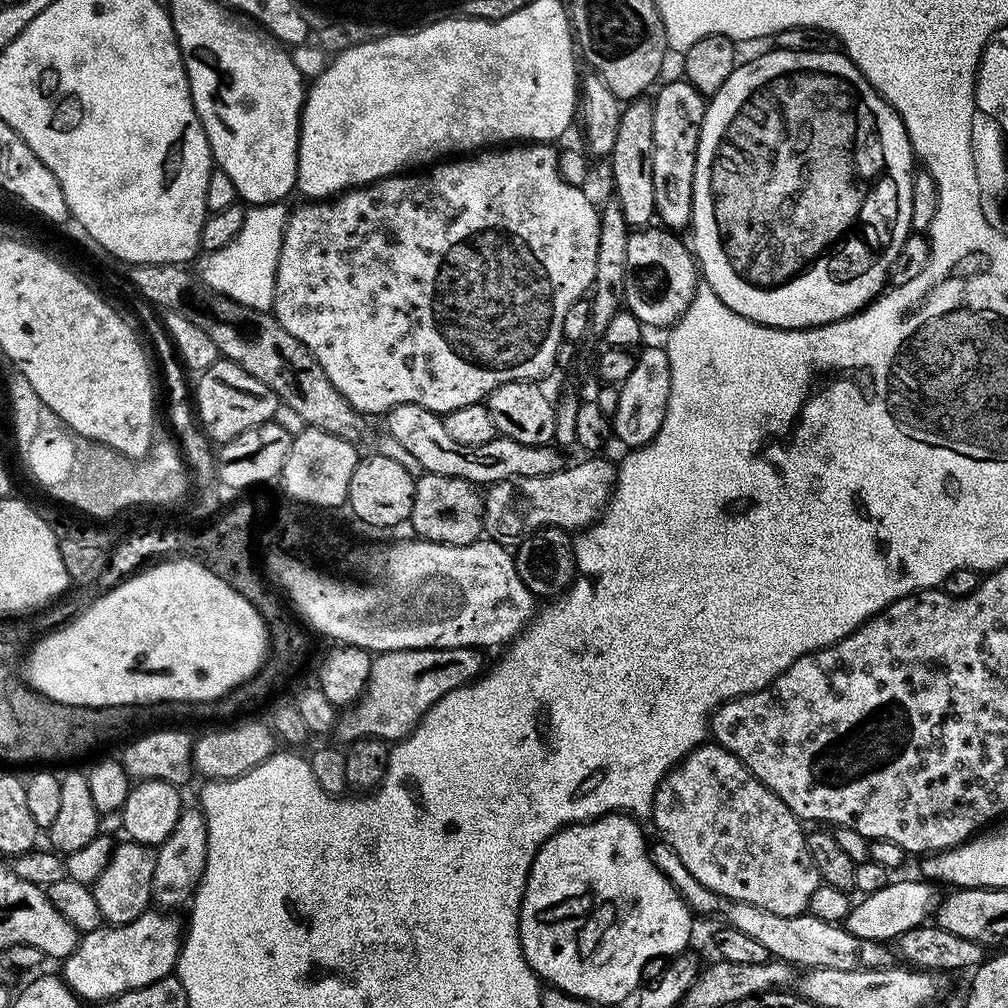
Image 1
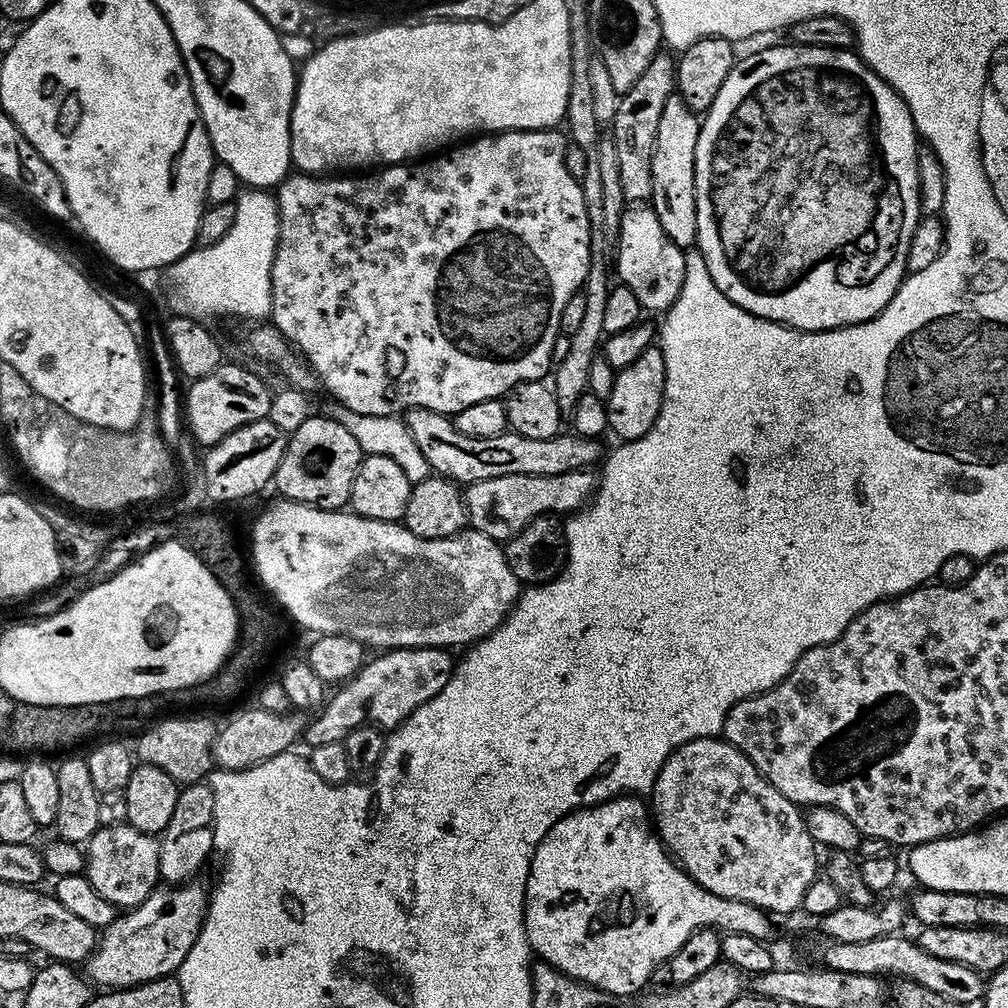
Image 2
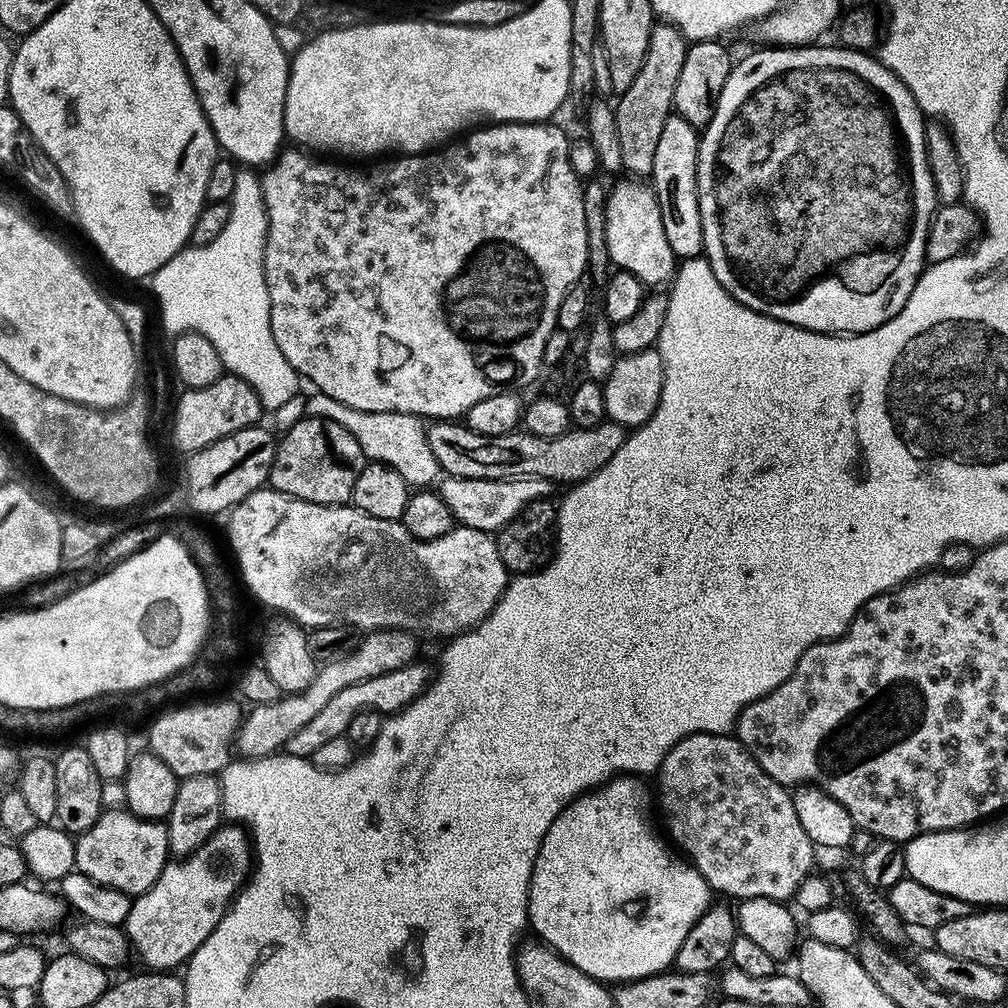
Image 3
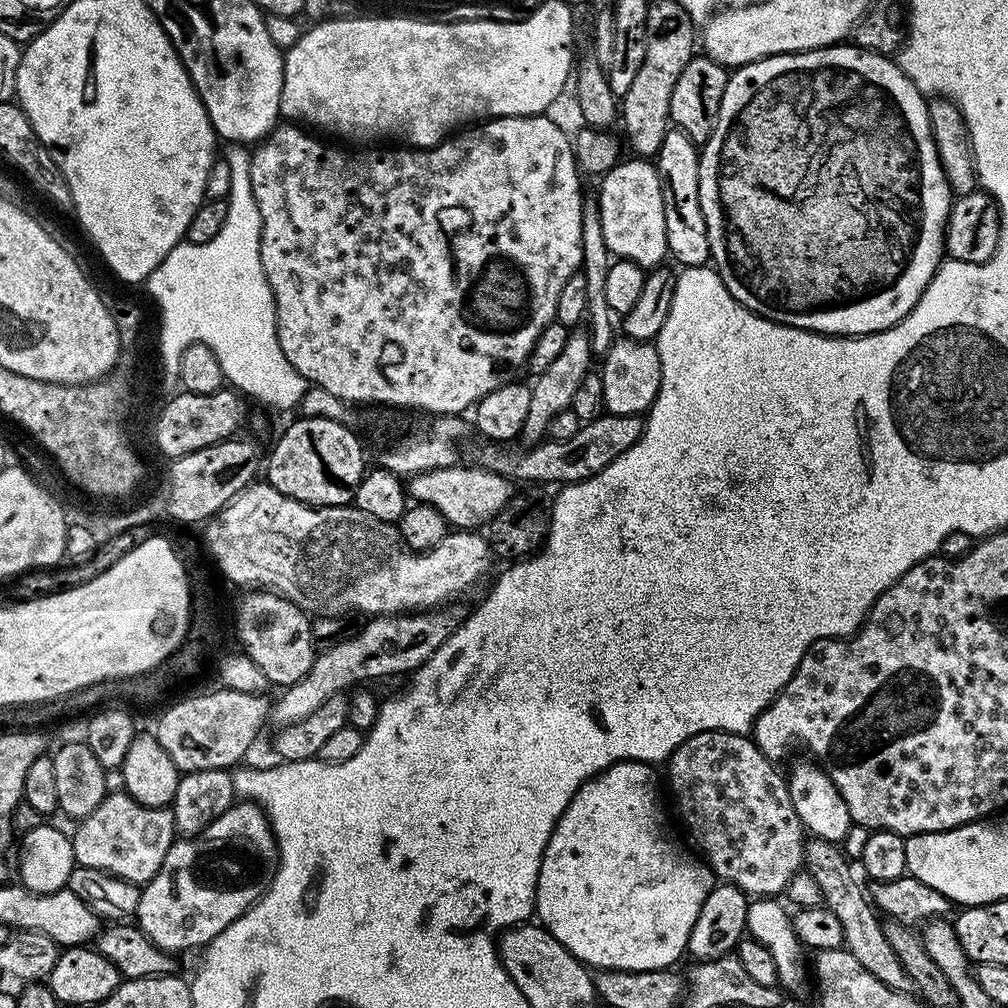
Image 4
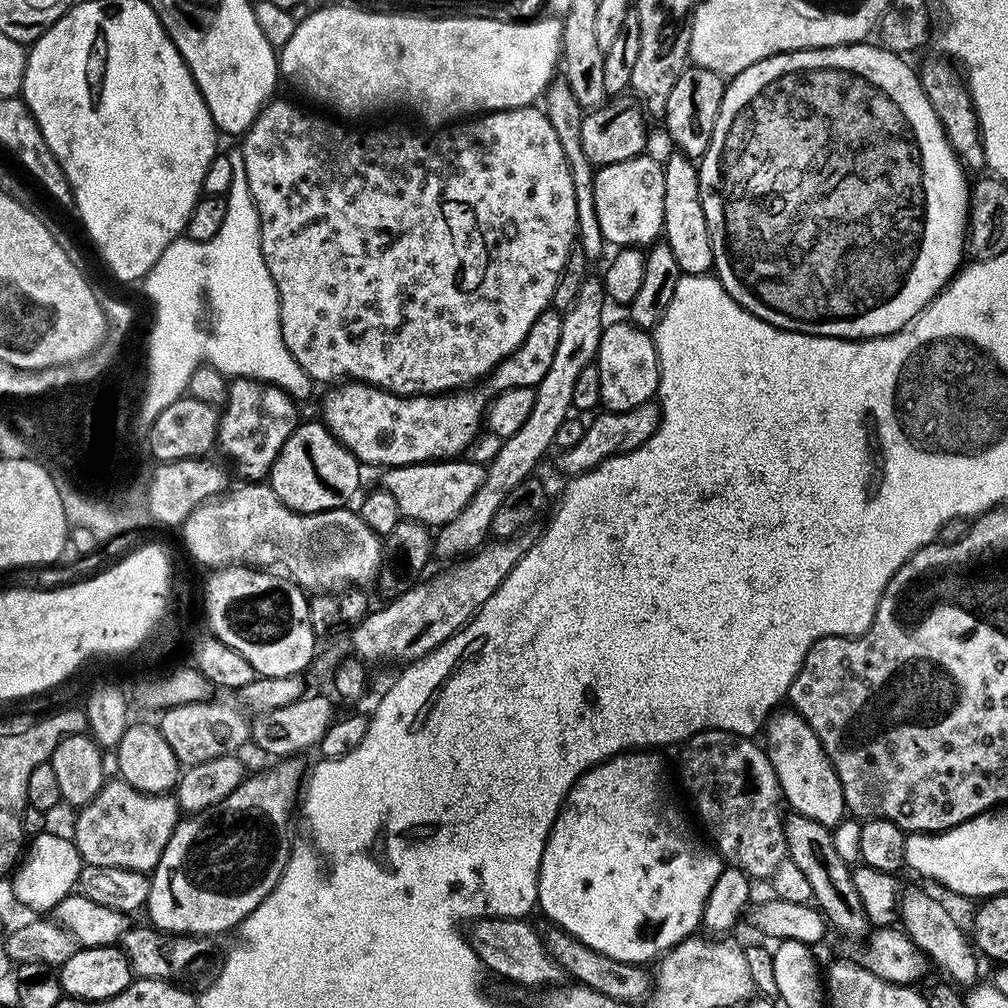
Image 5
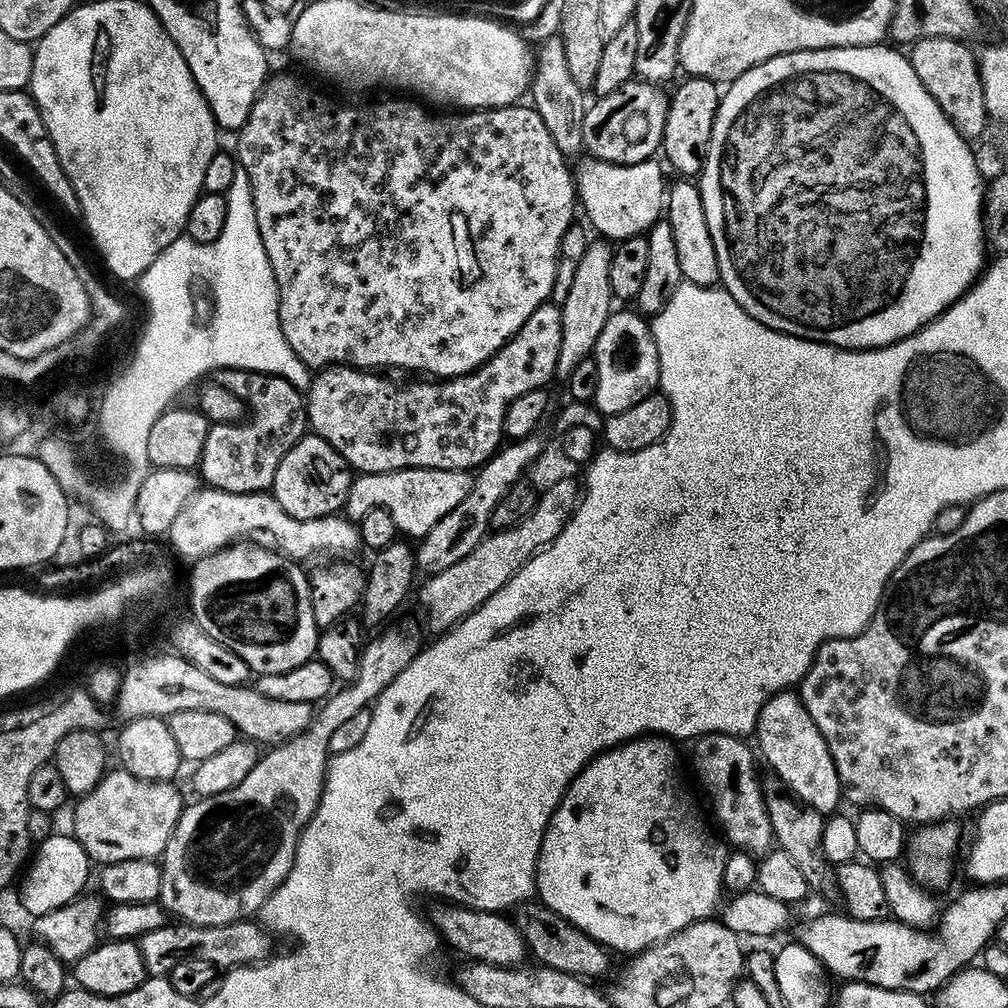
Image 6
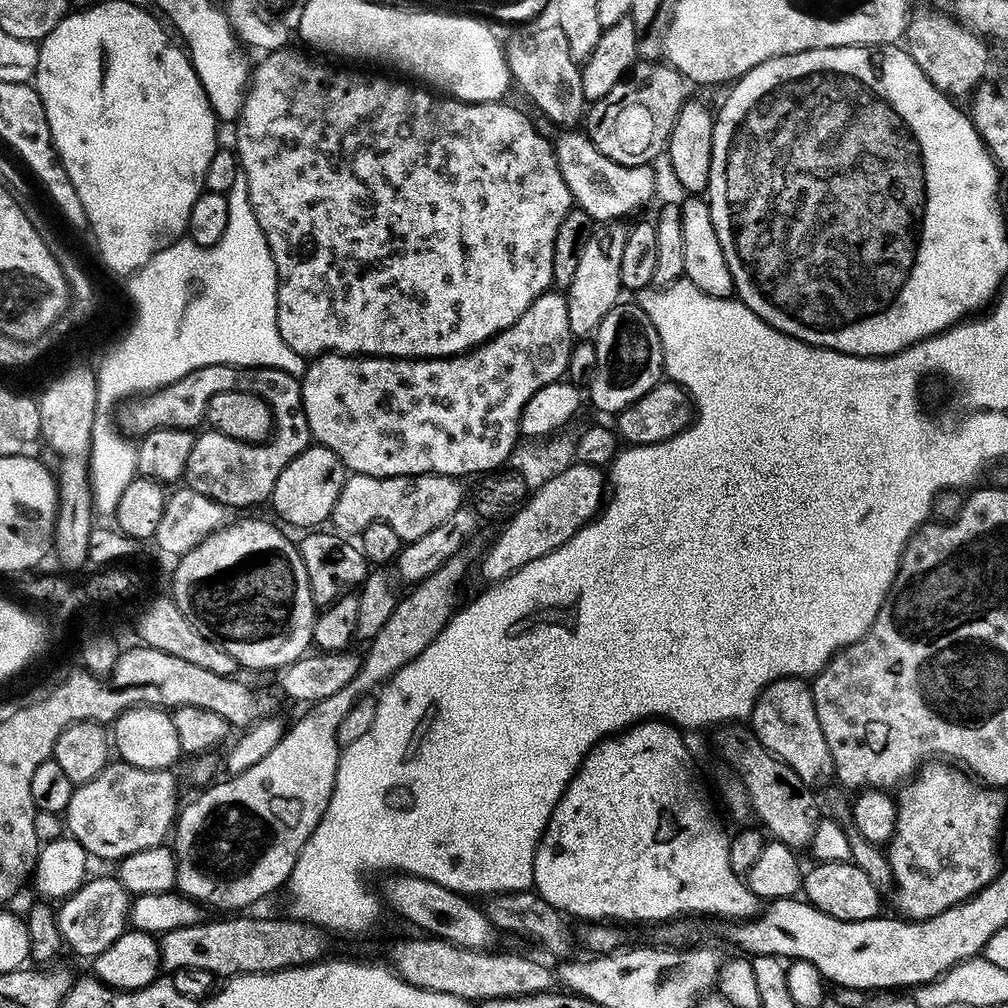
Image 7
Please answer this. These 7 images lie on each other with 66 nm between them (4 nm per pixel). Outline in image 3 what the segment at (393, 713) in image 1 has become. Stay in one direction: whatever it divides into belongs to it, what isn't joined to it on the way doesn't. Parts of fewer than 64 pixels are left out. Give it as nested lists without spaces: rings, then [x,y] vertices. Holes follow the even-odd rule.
[[[413,662],[398,670],[378,674],[376,678],[363,680],[354,686],[346,686],[346,690],[334,694],[334,698],[330,698],[330,702],[326,702],[324,709],[310,722],[306,722],[306,726],[302,726],[302,730],[298,730],[298,734],[294,734],[294,738],[288,740],[287,755],[310,758],[314,754],[314,750],[319,750],[323,744],[330,742],[330,738],[345,735],[350,726],[350,718],[354,718],[354,714],[364,711],[365,708],[372,708],[381,714],[401,712],[407,704],[418,699],[429,686],[430,668],[428,672],[427,666],[420,663]]]

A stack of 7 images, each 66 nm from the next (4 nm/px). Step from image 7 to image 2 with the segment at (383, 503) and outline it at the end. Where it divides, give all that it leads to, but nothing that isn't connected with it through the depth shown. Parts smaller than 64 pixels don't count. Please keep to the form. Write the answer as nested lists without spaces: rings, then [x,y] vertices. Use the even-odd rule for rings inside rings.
[[[574,470],[566,474],[553,476],[527,476],[526,474],[506,474],[502,478],[486,478],[463,489],[464,505],[468,507],[468,519],[471,527],[477,532],[486,534],[491,540],[507,542],[532,521],[535,516],[549,514],[571,514],[588,503],[593,492],[596,491],[598,476],[592,470]]]

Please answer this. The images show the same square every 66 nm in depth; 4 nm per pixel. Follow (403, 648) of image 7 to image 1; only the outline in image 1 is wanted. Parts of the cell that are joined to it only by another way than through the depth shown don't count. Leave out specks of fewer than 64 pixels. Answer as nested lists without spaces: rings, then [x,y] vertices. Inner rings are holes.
[[[149,910],[143,912],[138,918],[134,918],[134,922],[129,924],[118,924],[115,926],[101,926],[83,933],[80,937],[80,942],[77,944],[76,949],[73,950],[62,962],[62,978],[68,984],[68,989],[71,992],[76,993],[80,997],[81,1001],[88,1002],[88,1000],[97,1000],[97,1002],[103,1002],[111,1000],[113,996],[121,996],[123,992],[129,992],[135,988],[141,988],[142,986],[150,986],[150,982],[158,982],[162,978],[173,975],[176,971],[176,959],[180,957],[180,946],[182,943],[182,924],[175,920],[175,915],[169,914],[164,910]]]

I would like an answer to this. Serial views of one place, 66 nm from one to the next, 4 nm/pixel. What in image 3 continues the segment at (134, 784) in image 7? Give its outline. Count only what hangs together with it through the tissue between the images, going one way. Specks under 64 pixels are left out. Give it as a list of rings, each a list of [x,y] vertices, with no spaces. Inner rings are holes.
[[[127,810],[101,812],[98,822],[94,822],[90,830],[79,833],[74,841],[75,871],[86,874],[93,884],[122,890],[133,898],[150,890],[150,886],[158,882],[158,874],[162,874],[164,867],[170,863],[167,823],[144,820]]]

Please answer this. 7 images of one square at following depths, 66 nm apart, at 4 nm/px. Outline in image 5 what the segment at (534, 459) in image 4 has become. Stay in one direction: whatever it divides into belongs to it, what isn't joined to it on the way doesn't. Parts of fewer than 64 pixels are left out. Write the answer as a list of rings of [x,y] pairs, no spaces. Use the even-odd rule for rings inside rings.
[[[656,402],[634,406],[634,410],[601,411],[591,417],[592,424],[590,420],[578,444],[559,453],[560,457],[557,458],[555,467],[568,478],[581,476],[583,472],[589,472],[591,468],[596,468],[612,456],[621,456],[630,450],[638,450],[638,446],[642,446],[642,442],[646,442],[646,438],[650,438],[650,434],[658,430],[661,419],[660,406]]]

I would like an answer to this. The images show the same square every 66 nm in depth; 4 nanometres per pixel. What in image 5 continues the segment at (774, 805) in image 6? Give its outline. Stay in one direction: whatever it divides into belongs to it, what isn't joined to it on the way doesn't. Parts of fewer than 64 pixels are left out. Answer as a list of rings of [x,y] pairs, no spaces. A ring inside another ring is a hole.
[[[792,814],[785,819],[784,833],[788,847],[787,859],[802,869],[802,874],[806,874],[806,879],[810,881],[812,900],[825,921],[831,927],[833,924],[844,936],[867,937],[870,932],[868,915],[862,906],[862,898],[858,898],[858,890],[854,890],[853,869],[842,862],[838,850],[834,850],[832,829],[822,826],[822,822],[814,822],[814,818]]]

